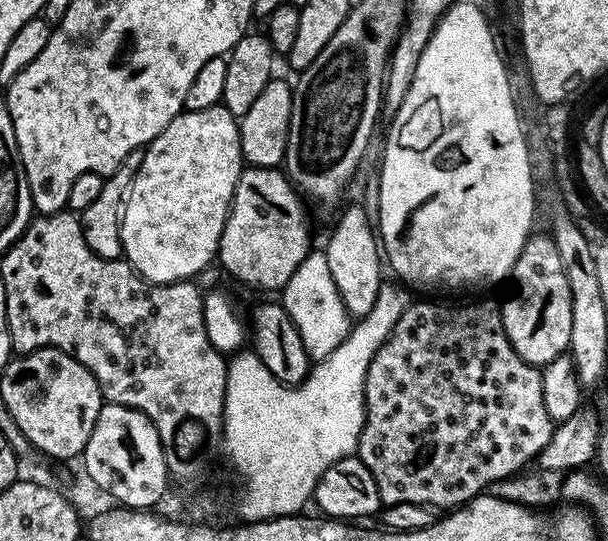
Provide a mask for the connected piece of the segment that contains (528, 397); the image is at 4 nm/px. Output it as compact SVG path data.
M411 301L406 311L396 320L396 328L388 336L388 340L376 352L370 361L366 377L366 423L362 425L362 435L358 441L356 457L372 472L378 485L383 503L420 504L431 508L461 508L473 498L486 491L494 481L514 478L517 470L533 463L548 444L556 423L548 416L544 408L544 384L539 367L528 364L512 348L508 336L504 332L502 307L494 302L466 302L463 306L437 306L434 302Z

